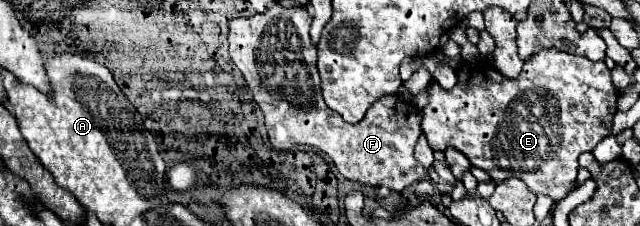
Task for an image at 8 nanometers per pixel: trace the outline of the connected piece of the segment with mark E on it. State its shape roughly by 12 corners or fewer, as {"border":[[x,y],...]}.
{"border":[[463,61],[421,129],[493,181],[563,199],[613,133],[605,63]]}

